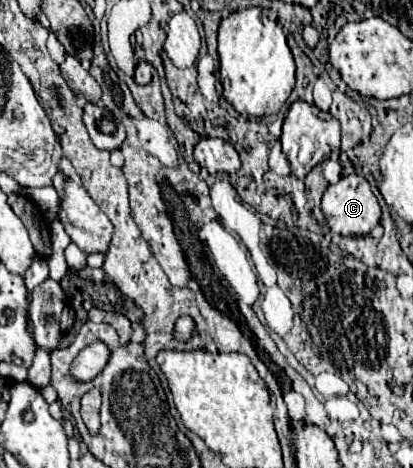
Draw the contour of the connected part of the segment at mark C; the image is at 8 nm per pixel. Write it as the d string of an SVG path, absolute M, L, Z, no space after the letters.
M361 175L341 177L335 185L329 185L323 195L321 209L323 209L323 215L327 219L327 225L331 227L331 231L335 231L339 235L349 235L349 237L367 235L373 227L379 225L379 219L381 219L379 201L373 195L367 179Z

